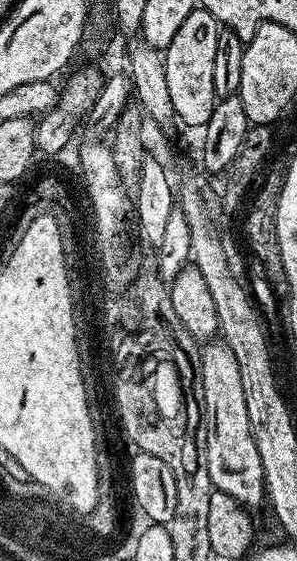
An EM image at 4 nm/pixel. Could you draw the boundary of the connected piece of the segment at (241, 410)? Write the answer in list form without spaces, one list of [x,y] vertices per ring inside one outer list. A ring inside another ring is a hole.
[[[209,341],[201,347],[203,405],[205,406],[205,460],[214,488],[242,507],[254,509],[266,498],[263,465],[248,423],[247,406],[238,362],[225,342]]]

